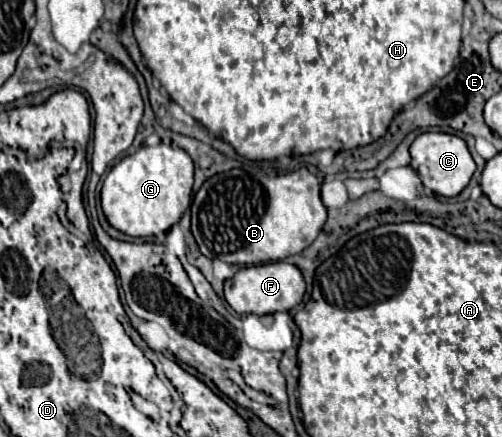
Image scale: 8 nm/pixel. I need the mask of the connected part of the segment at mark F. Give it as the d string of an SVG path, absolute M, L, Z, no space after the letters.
M269 262L269 264L259 264L259 266L245 266L245 268L239 268L233 278L225 280L225 300L237 314L263 316L263 314L275 314L275 312L289 312L303 300L303 294L305 294L303 274L297 266L289 262Z

